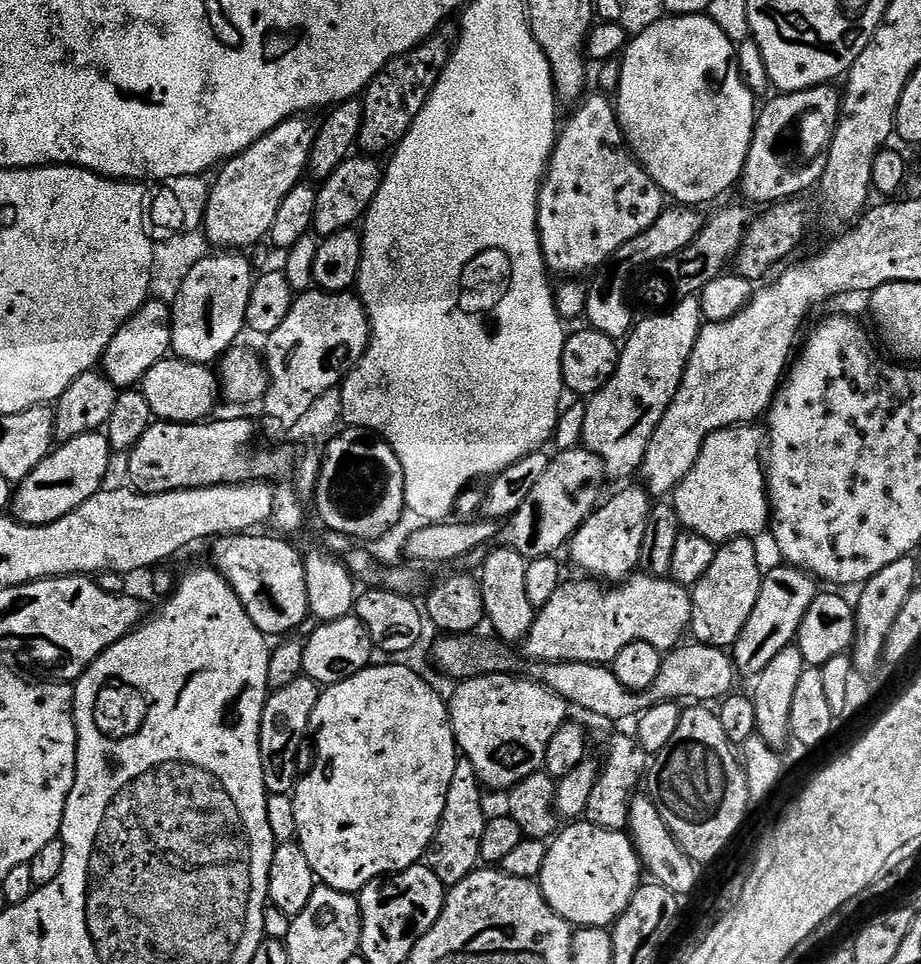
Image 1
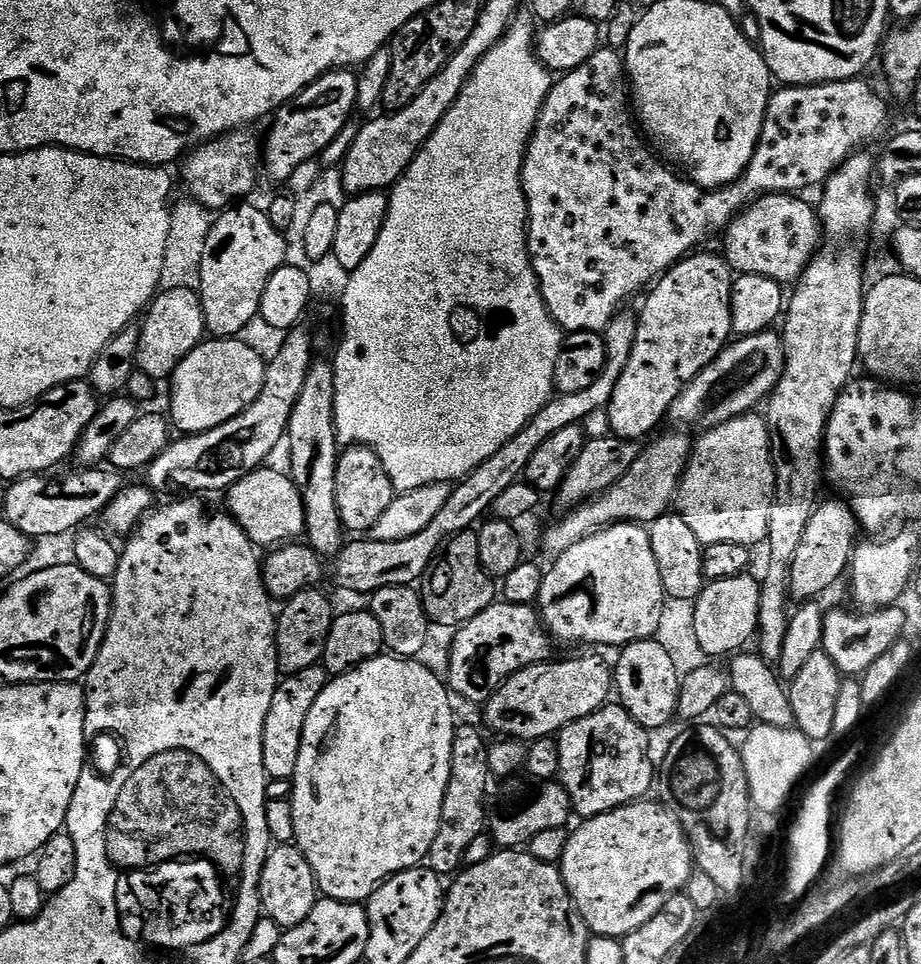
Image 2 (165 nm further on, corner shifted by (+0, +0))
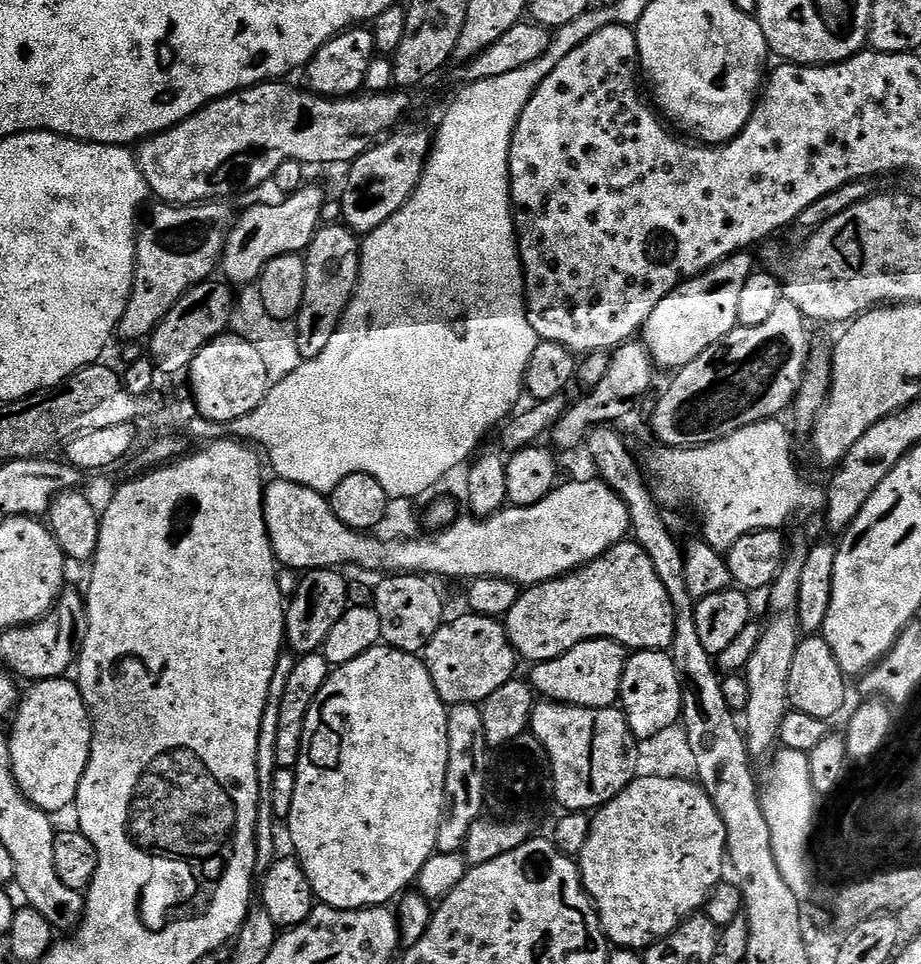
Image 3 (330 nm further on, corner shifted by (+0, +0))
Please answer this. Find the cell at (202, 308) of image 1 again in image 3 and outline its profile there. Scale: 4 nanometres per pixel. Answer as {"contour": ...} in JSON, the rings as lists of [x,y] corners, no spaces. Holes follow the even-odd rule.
{"contour":[[[304,186],[292,195],[285,195],[280,201],[281,204],[256,204],[235,217],[222,257],[222,272],[224,268],[229,276],[227,279],[233,285],[251,285],[259,281],[265,266],[274,258],[295,256],[311,246],[322,224],[320,208],[326,201],[323,190]]]}

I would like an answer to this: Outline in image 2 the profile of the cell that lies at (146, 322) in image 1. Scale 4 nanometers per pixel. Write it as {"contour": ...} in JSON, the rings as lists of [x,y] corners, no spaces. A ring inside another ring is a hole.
{"contour":[[[190,289],[164,290],[153,299],[143,313],[142,321],[139,325],[140,341],[138,342],[138,354],[136,355],[136,367],[144,371],[155,382],[167,381],[171,377],[172,371],[205,339],[206,329],[204,327],[204,311],[200,305],[199,291]]]}

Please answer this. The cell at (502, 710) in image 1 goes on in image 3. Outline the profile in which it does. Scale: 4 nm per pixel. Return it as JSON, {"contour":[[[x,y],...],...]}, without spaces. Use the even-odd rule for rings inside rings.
{"contour":[[[584,640],[574,646],[574,650],[535,665],[530,683],[548,702],[572,704],[575,708],[611,708],[619,701],[622,674],[629,655],[629,649],[613,640]]]}

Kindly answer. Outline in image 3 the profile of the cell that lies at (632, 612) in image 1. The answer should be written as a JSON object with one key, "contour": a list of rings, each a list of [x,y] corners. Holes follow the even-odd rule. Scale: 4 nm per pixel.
{"contour":[[[467,615],[441,624],[422,653],[434,686],[448,706],[479,705],[490,698],[498,686],[506,686],[506,682],[517,675],[518,657],[508,641],[507,627],[491,616]]]}

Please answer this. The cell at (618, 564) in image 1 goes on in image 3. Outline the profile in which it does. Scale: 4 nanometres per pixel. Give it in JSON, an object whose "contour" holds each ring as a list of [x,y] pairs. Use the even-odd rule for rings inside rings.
{"contour":[[[625,538],[619,544],[604,552],[596,560],[591,560],[582,568],[560,576],[557,580],[547,580],[545,584],[533,584],[519,593],[514,606],[506,615],[508,641],[521,661],[532,660],[533,665],[544,660],[553,660],[578,646],[584,640],[613,640],[623,648],[638,652],[662,652],[671,649],[676,629],[676,611],[650,562],[650,554],[642,546]]]}

